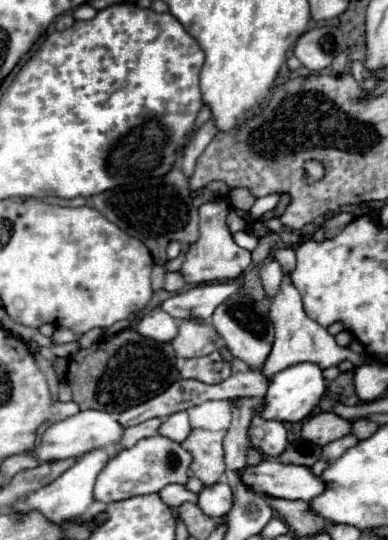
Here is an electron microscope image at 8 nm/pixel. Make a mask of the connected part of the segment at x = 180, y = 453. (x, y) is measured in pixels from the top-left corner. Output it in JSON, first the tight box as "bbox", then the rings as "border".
{"bbox":[93,435,191,503],"border":[[[161,435],[141,439],[131,449],[121,451],[101,469],[101,473],[97,475],[97,481],[95,481],[93,497],[95,497],[95,501],[111,503],[111,501],[123,501],[123,499],[129,499],[135,495],[159,493],[165,485],[171,485],[171,483],[183,485],[187,481],[189,463],[191,463],[191,455],[177,441],[165,439]]]}

